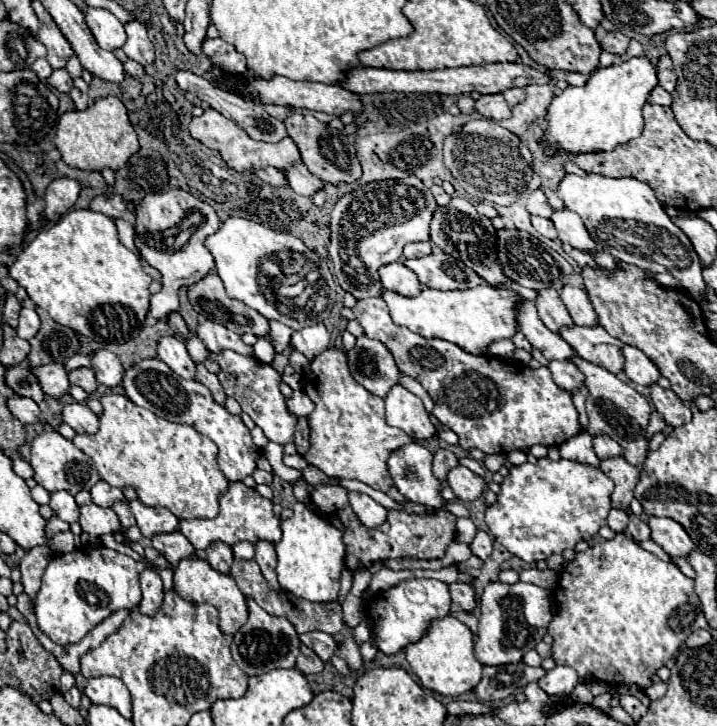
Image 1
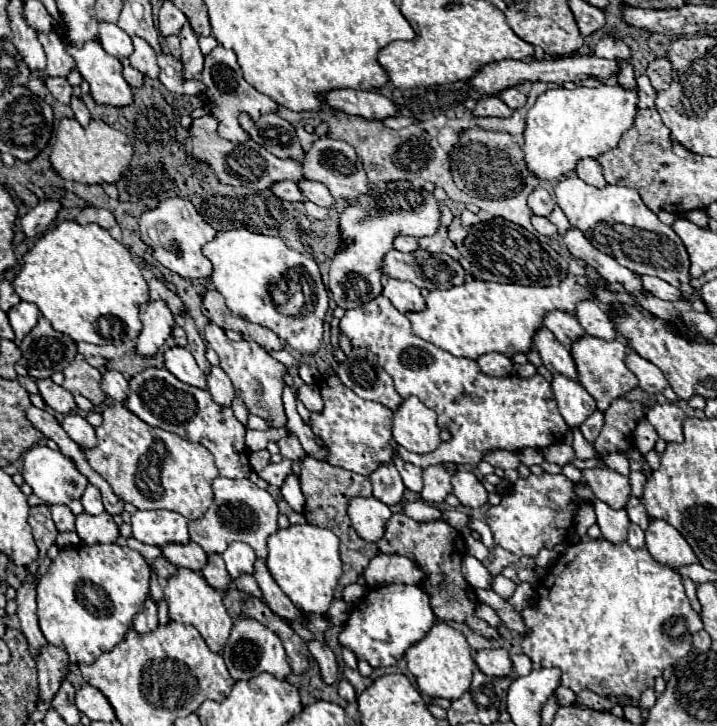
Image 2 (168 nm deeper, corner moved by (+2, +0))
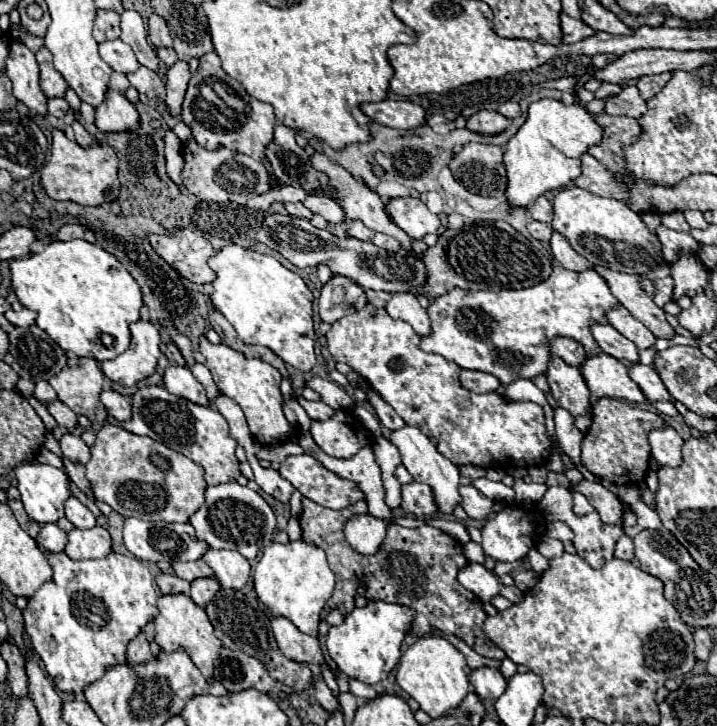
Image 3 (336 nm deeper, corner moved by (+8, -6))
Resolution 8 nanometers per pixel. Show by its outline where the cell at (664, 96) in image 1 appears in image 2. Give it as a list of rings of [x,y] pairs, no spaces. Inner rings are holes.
[[[647,75],[637,77],[637,89],[639,89],[639,103],[637,103],[637,107],[639,107],[639,109],[653,107],[653,105],[655,105],[657,91],[653,89],[653,85],[651,85],[651,81],[649,81]]]

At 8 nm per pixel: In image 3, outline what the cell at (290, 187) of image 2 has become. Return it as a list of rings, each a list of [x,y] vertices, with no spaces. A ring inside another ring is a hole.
[[[285,203],[285,209],[293,217],[305,217],[305,219],[311,219],[313,217],[313,213],[303,203]]]

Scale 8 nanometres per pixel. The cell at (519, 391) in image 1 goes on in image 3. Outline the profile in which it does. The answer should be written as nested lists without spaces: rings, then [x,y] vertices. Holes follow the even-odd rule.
[[[365,305],[361,311],[337,319],[327,333],[327,349],[335,361],[343,361],[353,367],[367,383],[385,399],[397,415],[407,423],[419,427],[425,435],[437,437],[437,449],[453,465],[477,465],[483,469],[515,469],[531,465],[547,465],[551,449],[545,429],[543,407],[529,401],[509,401],[497,393],[471,393],[459,383],[459,367],[441,355],[425,353],[419,349],[421,337],[405,321],[393,319],[385,309]]]

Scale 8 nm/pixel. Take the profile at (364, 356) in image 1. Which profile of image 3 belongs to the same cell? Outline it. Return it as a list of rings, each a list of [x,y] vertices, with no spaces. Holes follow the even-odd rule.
[[[365,379],[359,383],[359,387],[367,391],[367,395],[369,395],[369,403],[371,403],[371,407],[375,409],[375,413],[377,413],[381,425],[385,425],[385,427],[391,429],[391,431],[405,427],[405,421],[393,411],[393,407],[389,407],[389,405],[381,399],[381,395],[379,395],[377,391],[373,391],[373,389],[365,383]]]

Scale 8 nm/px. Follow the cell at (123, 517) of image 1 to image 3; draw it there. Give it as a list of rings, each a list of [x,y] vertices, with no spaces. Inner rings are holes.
[[[63,459],[63,463],[65,463],[65,473],[69,475],[69,479],[75,481],[75,485],[77,485],[89,499],[93,499],[93,493],[91,493],[91,489],[89,489],[89,481],[85,479],[85,467],[83,467],[83,465],[77,465],[77,463],[71,463],[69,459]]]

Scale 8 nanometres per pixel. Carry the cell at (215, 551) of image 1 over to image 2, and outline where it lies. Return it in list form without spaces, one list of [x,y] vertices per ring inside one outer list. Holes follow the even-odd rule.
[[[209,555],[207,565],[201,569],[203,577],[207,579],[209,585],[213,585],[215,589],[227,589],[231,583],[231,575],[225,569],[225,561],[221,555]]]

